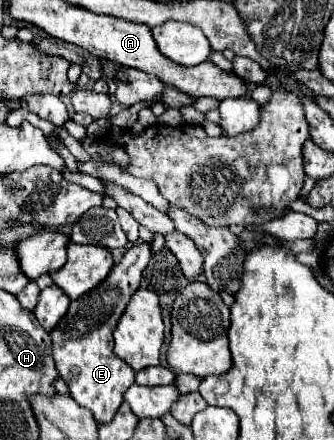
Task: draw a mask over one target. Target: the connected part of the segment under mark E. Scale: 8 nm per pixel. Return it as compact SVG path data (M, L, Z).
M149 243L129 247L105 281L101 281L83 297L71 301L67 315L57 325L57 331L51 331L53 359L61 379L69 385L71 397L81 407L93 411L93 417L99 423L109 423L115 417L119 405L123 403L123 393L127 393L127 389L135 383L135 371L131 369L131 365L115 357L113 331L119 317L125 313L131 295L139 289L141 275L149 259Z

